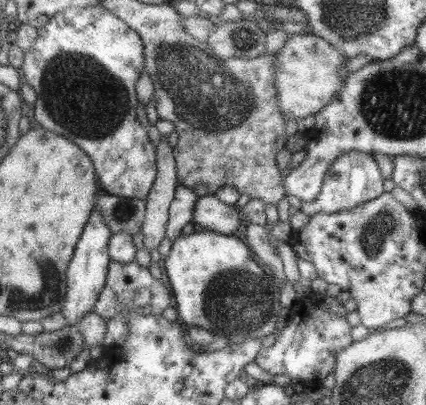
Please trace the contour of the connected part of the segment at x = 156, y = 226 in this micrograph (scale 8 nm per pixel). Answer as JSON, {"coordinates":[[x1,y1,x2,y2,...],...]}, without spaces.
{"coordinates":[[160,135,160,141,155,148,157,172,145,199,145,215,139,230,143,236,143,248,148,252,156,249,164,238,169,205,176,186,180,185,172,154,174,148,168,145,164,137]]}

